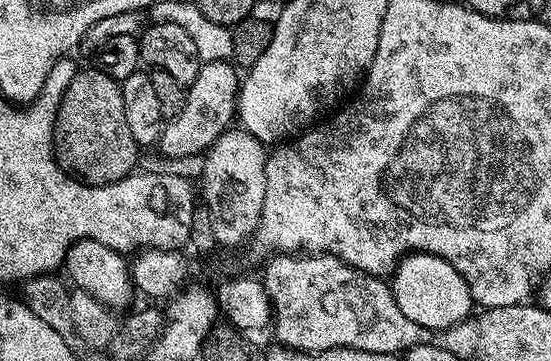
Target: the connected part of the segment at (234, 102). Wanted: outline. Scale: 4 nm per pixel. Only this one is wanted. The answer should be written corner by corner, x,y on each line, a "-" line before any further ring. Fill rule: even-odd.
230,61
203,63
196,81
189,84
184,109
180,109
176,117
165,120
157,150
162,150
170,159
190,159
207,152
222,134
231,130
238,109
240,75
237,73
235,64

